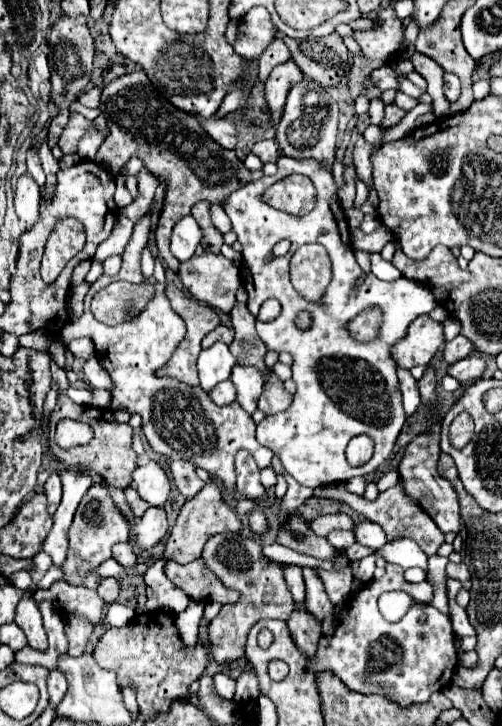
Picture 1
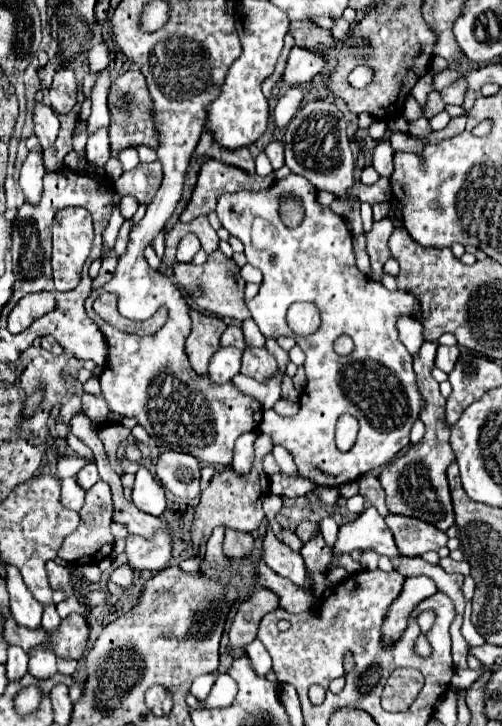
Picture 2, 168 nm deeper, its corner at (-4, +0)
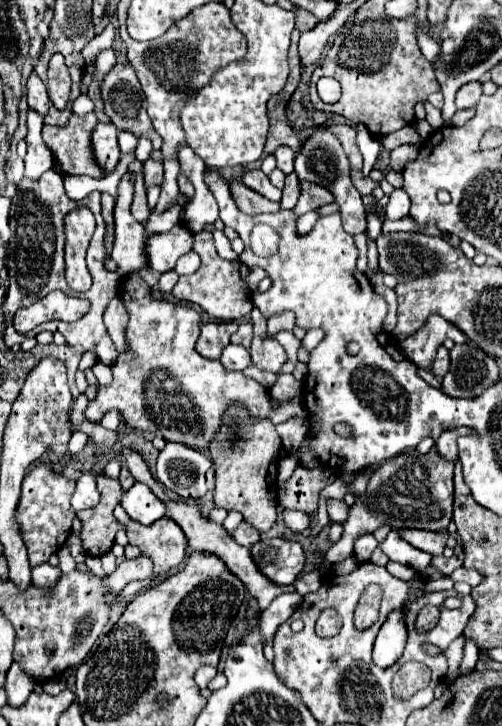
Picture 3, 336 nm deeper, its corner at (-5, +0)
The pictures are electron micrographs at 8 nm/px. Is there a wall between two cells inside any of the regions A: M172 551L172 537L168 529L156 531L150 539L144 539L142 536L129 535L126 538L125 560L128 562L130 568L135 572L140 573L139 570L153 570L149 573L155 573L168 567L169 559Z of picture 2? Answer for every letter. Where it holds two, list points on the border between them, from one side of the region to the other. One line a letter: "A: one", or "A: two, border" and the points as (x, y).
A: one

